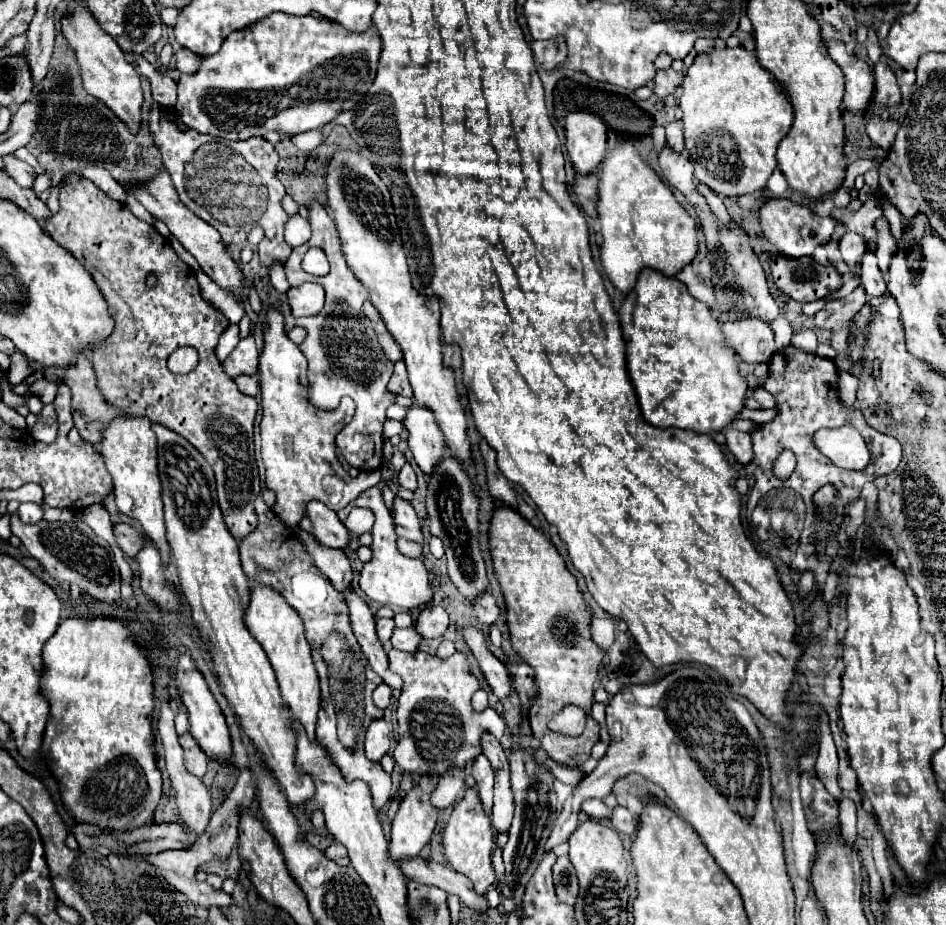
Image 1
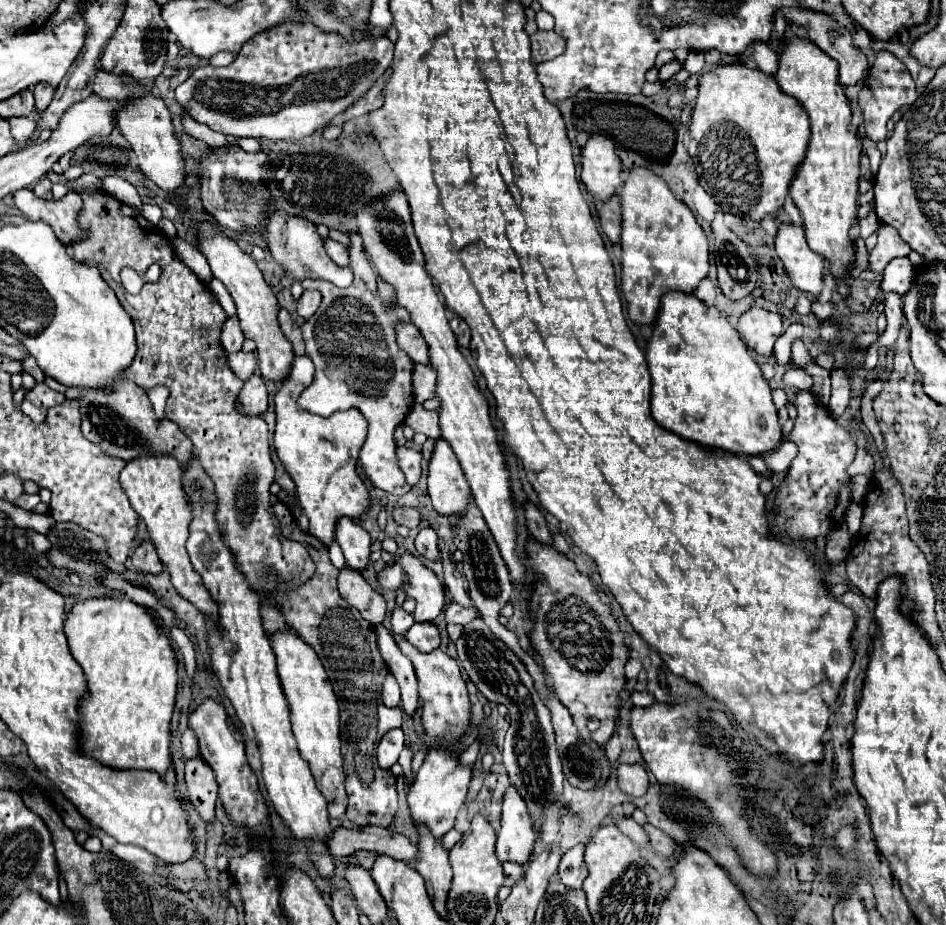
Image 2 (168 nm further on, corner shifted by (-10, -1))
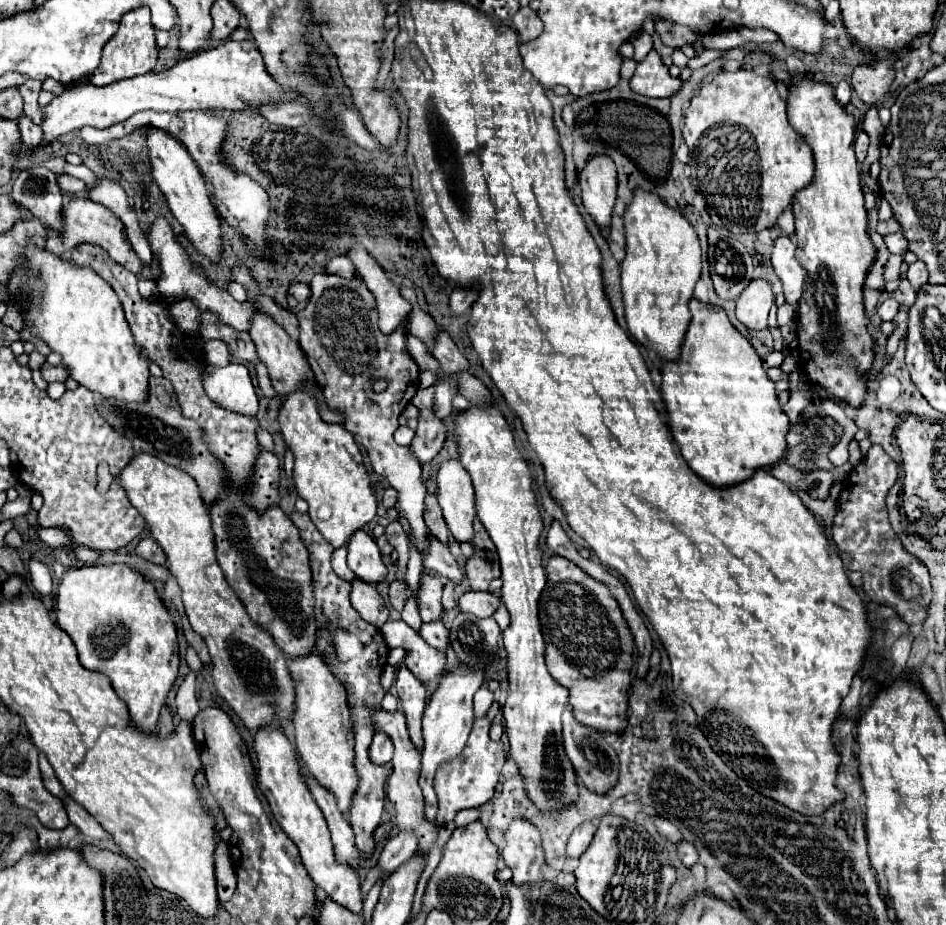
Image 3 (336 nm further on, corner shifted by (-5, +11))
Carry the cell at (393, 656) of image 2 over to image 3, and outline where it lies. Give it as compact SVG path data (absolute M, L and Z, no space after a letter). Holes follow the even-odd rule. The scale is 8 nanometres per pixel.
M403 665L397 671L397 695L401 701L401 711L407 717L407 729L411 735L411 741L415 745L417 751L423 749L423 733L421 733L421 717L423 717L423 709L427 703L427 693L423 683Z

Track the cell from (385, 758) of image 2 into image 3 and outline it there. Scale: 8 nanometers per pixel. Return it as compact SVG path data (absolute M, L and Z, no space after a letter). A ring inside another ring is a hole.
M373 735L373 743L369 747L369 759L377 765L385 765L389 763L393 757L393 745L389 743L389 739L385 739L385 735Z

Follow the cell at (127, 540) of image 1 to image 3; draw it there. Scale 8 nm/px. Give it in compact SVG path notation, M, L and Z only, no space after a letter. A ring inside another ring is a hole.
M147 537L143 539L139 545L137 545L137 555L141 555L143 559L151 561L151 563L157 563L157 565L165 565L167 563L167 557L165 557L165 551L157 545L155 539Z

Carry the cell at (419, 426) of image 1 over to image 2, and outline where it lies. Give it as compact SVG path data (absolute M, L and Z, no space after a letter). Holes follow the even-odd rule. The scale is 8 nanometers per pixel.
M440 437L434 441L434 451L428 461L428 493L434 509L446 517L462 515L470 501L470 487L466 487L458 459L450 443Z

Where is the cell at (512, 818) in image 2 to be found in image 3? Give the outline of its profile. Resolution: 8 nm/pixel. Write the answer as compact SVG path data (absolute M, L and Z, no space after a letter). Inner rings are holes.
M515 819L505 831L505 847L501 851L505 865L513 871L513 883L527 885L531 891L543 881L541 865L545 863L541 837L535 825L525 819Z

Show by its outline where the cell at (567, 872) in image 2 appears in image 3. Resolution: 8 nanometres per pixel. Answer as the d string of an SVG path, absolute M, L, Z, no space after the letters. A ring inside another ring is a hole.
M587 821L587 823L579 825L579 827L573 831L571 839L569 839L567 855L569 855L571 859L577 859L577 857L589 847L589 843L591 843L595 831L597 831L597 825L595 825L593 821Z

